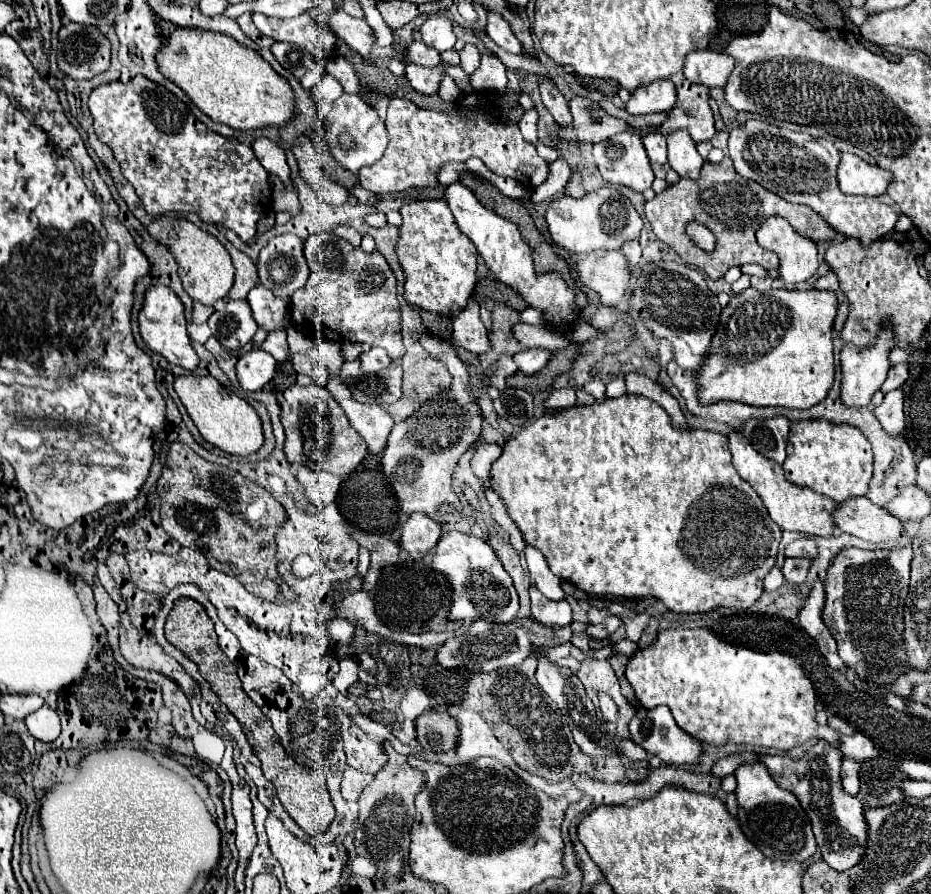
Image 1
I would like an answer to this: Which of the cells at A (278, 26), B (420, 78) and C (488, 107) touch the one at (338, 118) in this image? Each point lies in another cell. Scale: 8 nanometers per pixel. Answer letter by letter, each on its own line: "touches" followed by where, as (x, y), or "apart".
A: apart
B: apart
C: touches (380, 157)

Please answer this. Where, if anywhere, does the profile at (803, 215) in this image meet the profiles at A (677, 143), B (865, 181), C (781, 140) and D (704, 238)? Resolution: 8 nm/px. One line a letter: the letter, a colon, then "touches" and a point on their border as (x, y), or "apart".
A: touches (699, 173)
B: apart
C: touches (781, 196)
D: touches (692, 240)

